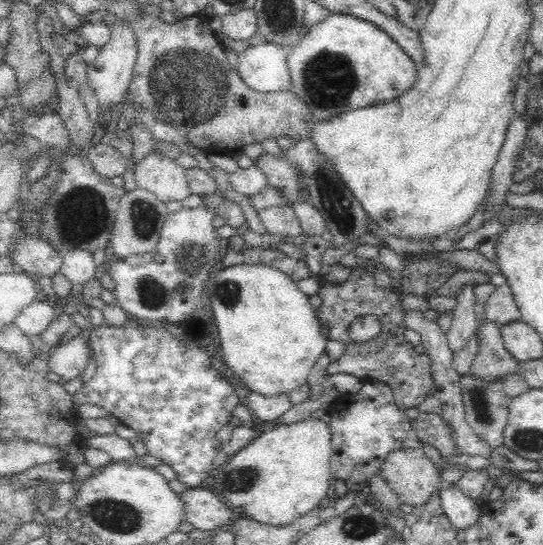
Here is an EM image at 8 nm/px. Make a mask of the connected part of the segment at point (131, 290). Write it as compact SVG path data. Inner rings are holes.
M202 205L194 209L183 207L177 212L168 214L153 254L145 252L118 260L109 259L106 271L115 282L113 290L115 304L120 306L127 316L147 324L162 325L164 322L170 322L174 326L179 326L185 323L193 310L201 304L201 295L205 292L208 278L220 269L220 258L225 242L218 236L217 228L213 226L215 217L217 216L212 210Z

